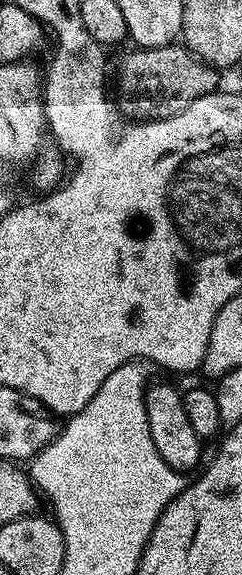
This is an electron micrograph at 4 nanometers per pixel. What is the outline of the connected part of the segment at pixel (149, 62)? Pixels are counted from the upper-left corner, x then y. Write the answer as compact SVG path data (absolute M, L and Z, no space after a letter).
M183 44L161 48L132 49L132 54L119 66L119 94L117 105L131 120L158 120L180 114L193 100L214 94L220 89L220 71L206 65Z

